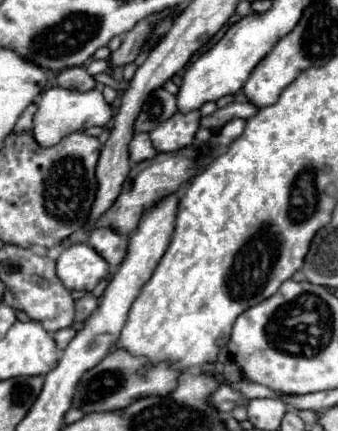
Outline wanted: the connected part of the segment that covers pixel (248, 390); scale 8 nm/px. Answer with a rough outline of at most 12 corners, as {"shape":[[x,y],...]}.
{"shape":[[234,385],[246,397],[280,397],[274,389],[264,385]]}

